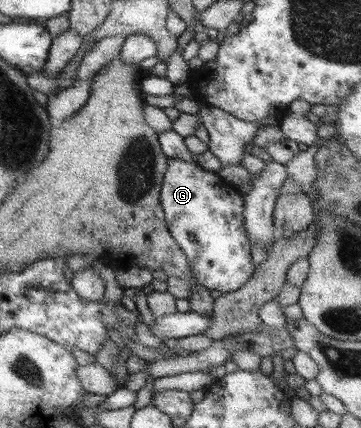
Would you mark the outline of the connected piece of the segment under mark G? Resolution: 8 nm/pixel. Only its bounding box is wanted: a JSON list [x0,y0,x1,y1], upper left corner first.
[159,158,255,294]

